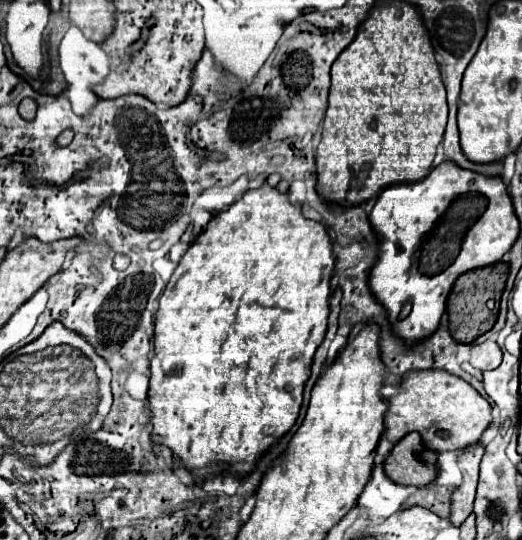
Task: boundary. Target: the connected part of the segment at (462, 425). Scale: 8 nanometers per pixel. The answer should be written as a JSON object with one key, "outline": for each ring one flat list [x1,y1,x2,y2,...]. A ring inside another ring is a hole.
{"outline":[[415,370,403,376,399,392,389,398,385,412,385,436,391,444,397,444,405,434,419,432,427,448,431,448,433,432,433,450,461,450,475,444,483,430,491,422,489,402,465,380,453,376,445,370]]}

